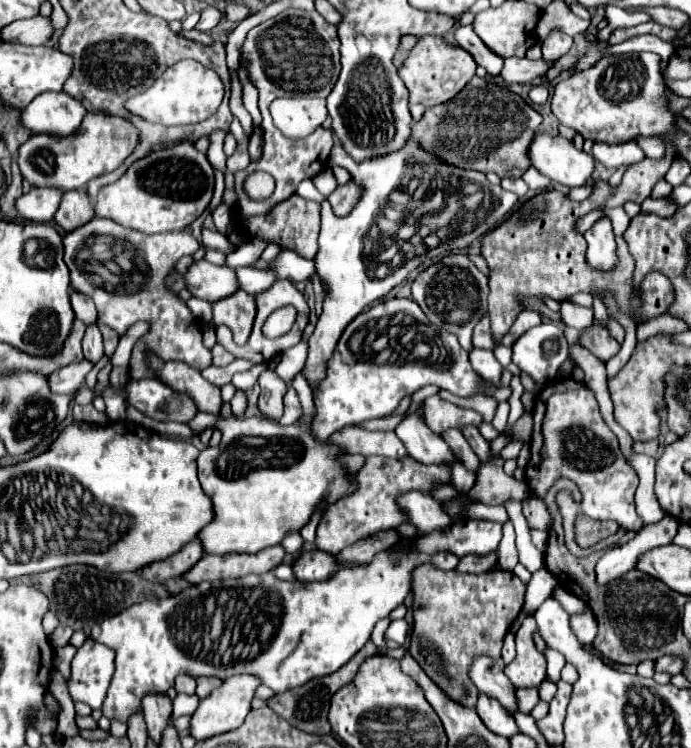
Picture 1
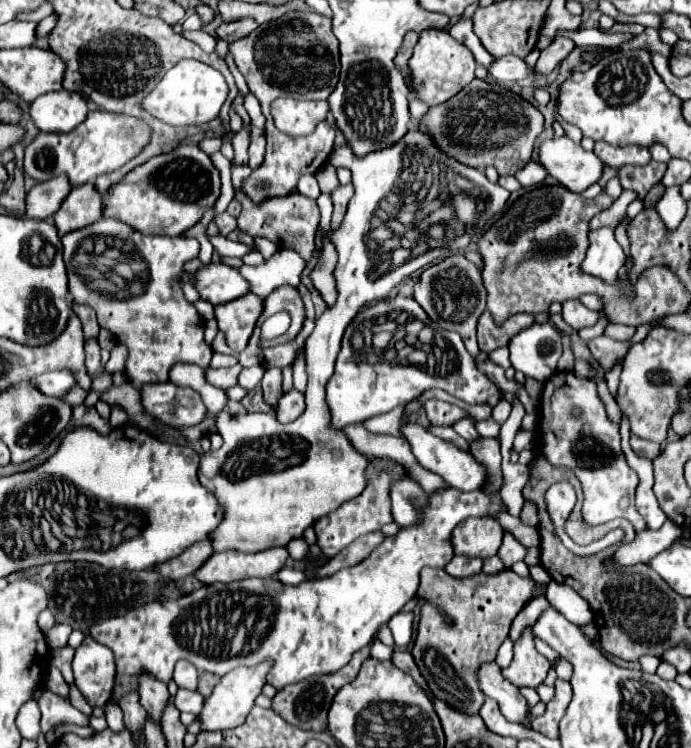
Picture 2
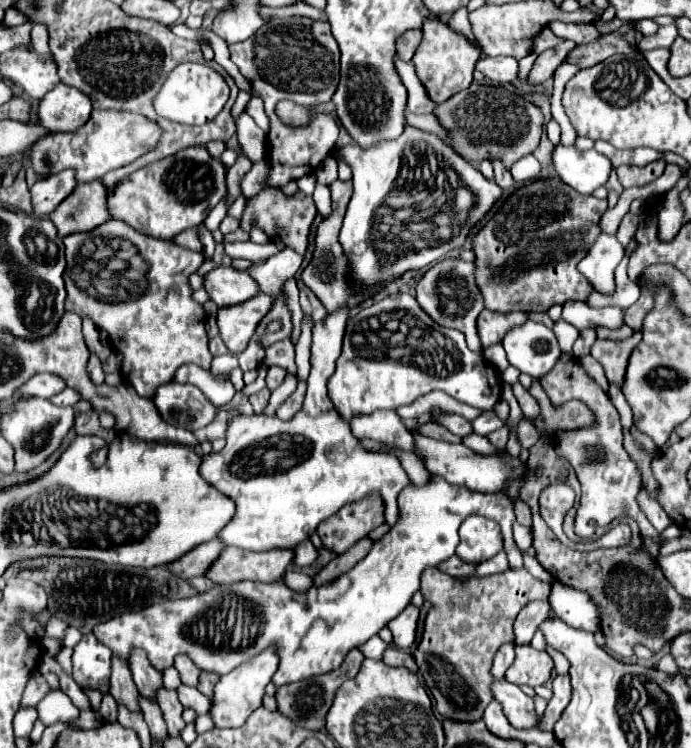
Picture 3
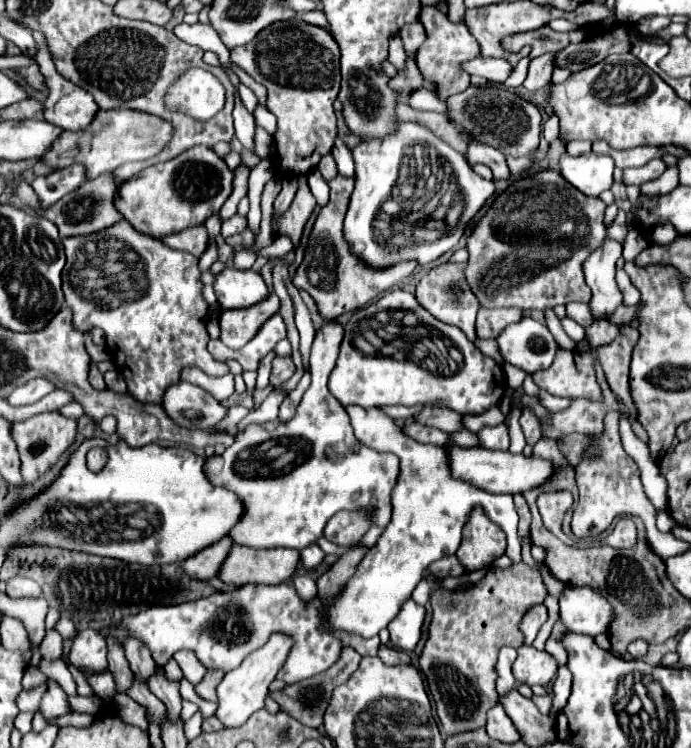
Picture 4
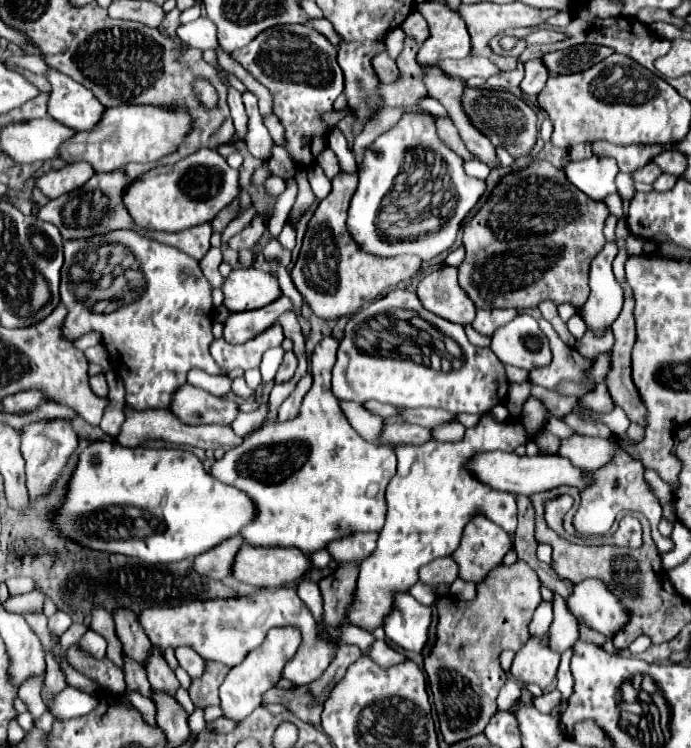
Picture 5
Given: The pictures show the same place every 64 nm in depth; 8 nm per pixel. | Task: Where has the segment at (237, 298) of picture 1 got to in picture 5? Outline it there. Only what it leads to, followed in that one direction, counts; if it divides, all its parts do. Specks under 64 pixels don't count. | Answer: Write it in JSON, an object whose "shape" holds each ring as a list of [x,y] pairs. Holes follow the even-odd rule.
{"shape":[[[286,296],[278,298],[278,302],[272,302],[270,306],[262,308],[262,310],[236,312],[224,324],[224,340],[230,344],[246,342],[246,340],[258,336],[260,332],[264,332],[266,328],[274,326],[284,312],[296,312],[292,300]]]}

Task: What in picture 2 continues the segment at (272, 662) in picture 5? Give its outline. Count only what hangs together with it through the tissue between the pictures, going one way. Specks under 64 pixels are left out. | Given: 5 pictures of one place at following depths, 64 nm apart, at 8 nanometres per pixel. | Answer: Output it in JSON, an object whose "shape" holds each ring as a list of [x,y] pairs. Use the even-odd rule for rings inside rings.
{"shape":[[[266,660],[266,662],[256,664],[256,666],[234,668],[232,672],[222,676],[220,682],[216,684],[212,696],[206,698],[204,710],[198,716],[202,720],[202,730],[228,730],[228,728],[240,726],[246,720],[248,712],[252,710],[254,700],[260,696],[262,686],[266,684],[266,674],[270,672],[270,668],[272,668],[272,662]]]}

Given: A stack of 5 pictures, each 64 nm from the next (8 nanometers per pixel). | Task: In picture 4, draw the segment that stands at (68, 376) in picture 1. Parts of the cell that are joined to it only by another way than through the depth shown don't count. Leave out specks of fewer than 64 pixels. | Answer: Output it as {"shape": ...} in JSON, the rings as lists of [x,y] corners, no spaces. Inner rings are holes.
{"shape":[[[36,378],[30,380],[26,386],[20,386],[18,390],[14,390],[8,396],[8,404],[10,406],[22,406],[22,404],[34,404],[40,398],[44,398],[46,394],[50,394],[54,390],[54,386],[50,386],[50,382],[46,382],[44,378]]]}

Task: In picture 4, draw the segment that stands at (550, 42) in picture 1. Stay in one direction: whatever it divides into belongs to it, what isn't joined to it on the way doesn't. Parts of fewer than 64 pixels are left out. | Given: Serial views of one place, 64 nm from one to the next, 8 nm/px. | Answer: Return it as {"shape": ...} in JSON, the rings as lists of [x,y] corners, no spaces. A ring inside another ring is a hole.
{"shape":[[[544,54],[544,56],[538,56],[534,60],[530,60],[530,66],[528,66],[528,76],[524,80],[524,88],[530,90],[530,92],[536,92],[544,86],[550,84],[550,76],[552,76],[552,70],[554,70],[554,54]]]}

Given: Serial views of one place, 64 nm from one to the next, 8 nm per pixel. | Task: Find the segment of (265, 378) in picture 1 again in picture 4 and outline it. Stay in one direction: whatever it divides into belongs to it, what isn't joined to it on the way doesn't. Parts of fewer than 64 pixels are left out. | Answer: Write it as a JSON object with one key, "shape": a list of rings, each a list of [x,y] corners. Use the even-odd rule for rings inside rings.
{"shape":[[[280,356],[280,358],[276,358],[274,360],[274,372],[272,372],[272,378],[270,378],[272,386],[278,386],[280,382],[288,380],[294,374],[294,370],[296,370],[296,366],[292,362],[292,356]]]}

